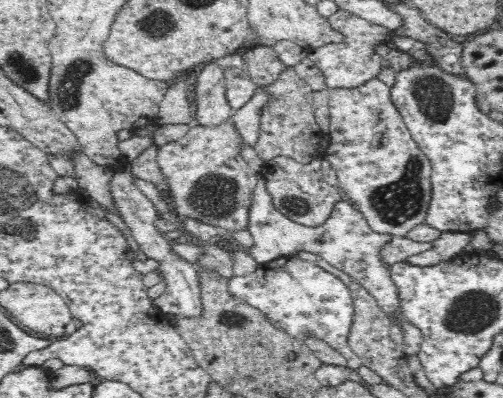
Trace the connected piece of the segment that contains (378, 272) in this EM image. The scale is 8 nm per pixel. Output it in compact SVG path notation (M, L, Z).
M259 172L257 178L257 185L251 196L252 207L249 209L247 224L247 230L252 234L253 245L246 250L254 260L267 263L280 257L292 257L303 252L320 256L328 264L340 269L358 282L376 299L380 309L392 320L393 326L402 329L402 346L405 353L417 356L423 341L422 331L403 317L399 289L392 280L390 264L383 262L380 254L381 248L394 236L374 232L356 205L349 204L345 200L334 205L330 217L324 221L324 224L314 227L298 224L275 209L270 193L265 188L266 179L263 173Z

